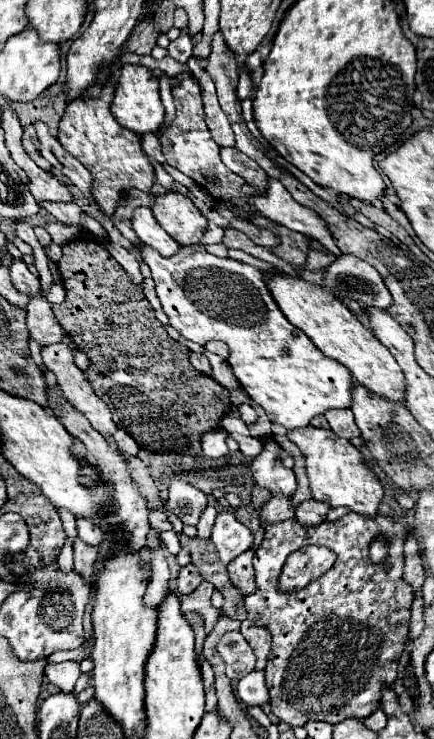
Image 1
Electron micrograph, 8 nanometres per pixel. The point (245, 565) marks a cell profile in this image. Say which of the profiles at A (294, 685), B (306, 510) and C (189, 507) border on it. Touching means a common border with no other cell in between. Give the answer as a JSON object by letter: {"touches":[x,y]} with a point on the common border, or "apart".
{"A":{"touches":[254,576]},"B":"apart","C":"apart"}

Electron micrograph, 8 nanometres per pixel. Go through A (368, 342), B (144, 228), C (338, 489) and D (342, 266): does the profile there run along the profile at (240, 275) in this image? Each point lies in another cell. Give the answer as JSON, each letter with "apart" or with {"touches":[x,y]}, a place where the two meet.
{"A":{"touches":[305,332]},"B":{"touches":[158,252]},"C":{"touches":[298,427]},"D":"apart"}

